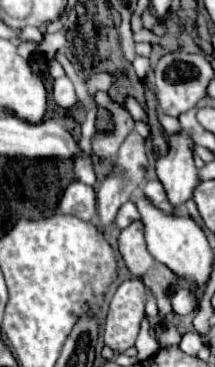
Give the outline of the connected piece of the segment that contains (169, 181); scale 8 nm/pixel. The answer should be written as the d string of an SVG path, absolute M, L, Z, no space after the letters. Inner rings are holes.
M179 134L179 136L169 136L169 152L167 156L157 158L157 176L167 192L167 198L171 202L171 206L175 208L173 214L179 216L183 212L183 204L193 198L195 188L199 186L199 170L193 164L193 150L191 150L191 142L187 134Z

